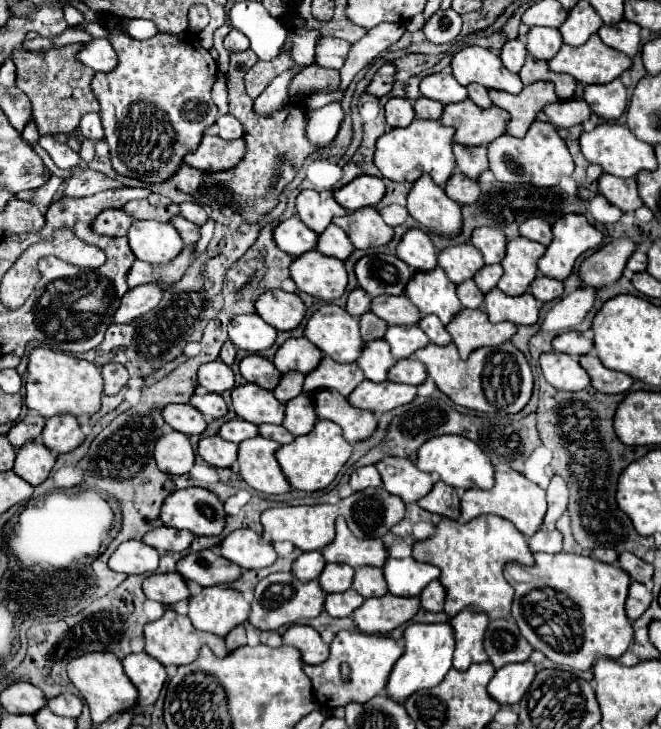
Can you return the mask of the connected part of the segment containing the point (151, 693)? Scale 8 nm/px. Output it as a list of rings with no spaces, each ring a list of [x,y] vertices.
[[[139,652],[139,654],[129,654],[123,660],[123,670],[125,670],[127,678],[139,690],[139,710],[135,710],[135,712],[143,712],[147,706],[155,704],[155,700],[159,698],[159,692],[167,680],[165,666],[159,660],[151,658],[149,654]]]

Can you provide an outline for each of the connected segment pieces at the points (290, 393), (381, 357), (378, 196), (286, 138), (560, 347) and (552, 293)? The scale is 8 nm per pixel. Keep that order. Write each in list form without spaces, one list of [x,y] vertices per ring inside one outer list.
[[[297,372],[283,374],[277,390],[273,390],[275,398],[279,402],[283,402],[283,404],[289,402],[289,400],[293,400],[295,396],[299,396],[303,392],[303,380],[305,380],[305,376],[303,374],[297,374]]]
[[[385,340],[367,342],[363,350],[363,358],[359,358],[359,368],[365,372],[365,378],[371,382],[385,382],[387,372],[391,366],[395,366],[395,358],[389,350],[389,344]]]
[[[363,176],[335,190],[333,196],[343,208],[353,212],[365,206],[377,206],[385,196],[385,184],[375,176]]]
[[[253,50],[231,54],[231,66],[227,72],[229,74],[229,84],[227,84],[229,112],[243,124],[245,138],[251,138],[251,140],[245,140],[247,152],[245,152],[243,160],[233,170],[215,172],[215,174],[203,174],[199,170],[193,170],[183,164],[177,170],[175,178],[171,178],[181,192],[191,194],[199,202],[209,204],[211,208],[217,208],[217,210],[231,208],[249,224],[259,222],[265,214],[269,214],[277,206],[285,186],[297,176],[305,158],[311,156],[313,152],[321,150],[321,146],[307,140],[307,134],[305,134],[307,112],[305,112],[301,100],[291,100],[273,114],[265,114],[265,116],[255,114],[253,100],[247,96],[245,86],[243,86],[243,76],[245,76],[247,68],[253,66],[255,62],[257,62],[257,54]]]
[[[577,330],[563,332],[563,334],[559,334],[553,340],[553,350],[555,352],[567,352],[571,356],[589,354],[591,348],[593,348],[593,338],[587,336],[587,334],[583,334],[583,332],[577,332]]]
[[[537,276],[535,282],[531,284],[531,294],[541,302],[551,302],[563,294],[563,284],[547,276]]]

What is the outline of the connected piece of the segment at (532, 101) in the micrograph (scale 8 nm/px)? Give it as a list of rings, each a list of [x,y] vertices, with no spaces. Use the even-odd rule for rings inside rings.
[[[535,82],[523,88],[519,96],[503,94],[499,90],[489,90],[495,106],[507,110],[511,114],[511,122],[507,126],[507,134],[515,138],[523,138],[529,126],[535,122],[537,114],[551,102],[557,102],[557,94],[551,82]]]

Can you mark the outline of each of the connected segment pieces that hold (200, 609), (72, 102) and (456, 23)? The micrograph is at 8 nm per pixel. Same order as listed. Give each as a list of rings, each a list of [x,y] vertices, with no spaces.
[[[223,586],[203,588],[197,596],[189,598],[189,618],[197,630],[205,630],[205,632],[225,638],[227,632],[231,632],[235,626],[243,624],[247,620],[247,616],[249,616],[249,602],[243,598],[241,592],[237,592],[233,588],[223,588]]]
[[[69,44],[39,54],[25,48],[13,50],[13,62],[17,66],[17,88],[21,88],[29,96],[33,104],[35,124],[41,136],[73,134],[83,114],[99,112],[99,102],[91,94],[91,78],[95,72],[77,60],[77,52],[81,46],[83,44]]]
[[[437,10],[423,26],[423,34],[433,44],[447,44],[461,32],[461,16],[455,10]]]

